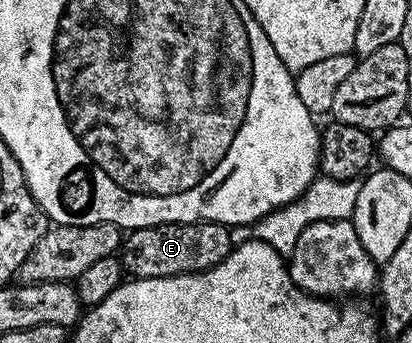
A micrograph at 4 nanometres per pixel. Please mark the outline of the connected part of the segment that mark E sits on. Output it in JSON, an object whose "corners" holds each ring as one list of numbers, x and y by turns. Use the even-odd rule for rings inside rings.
{"corners":[[199,222,197,224,153,224,125,233,120,259,127,277,168,278,189,272,203,272,228,258,232,241,230,228,225,224]]}

